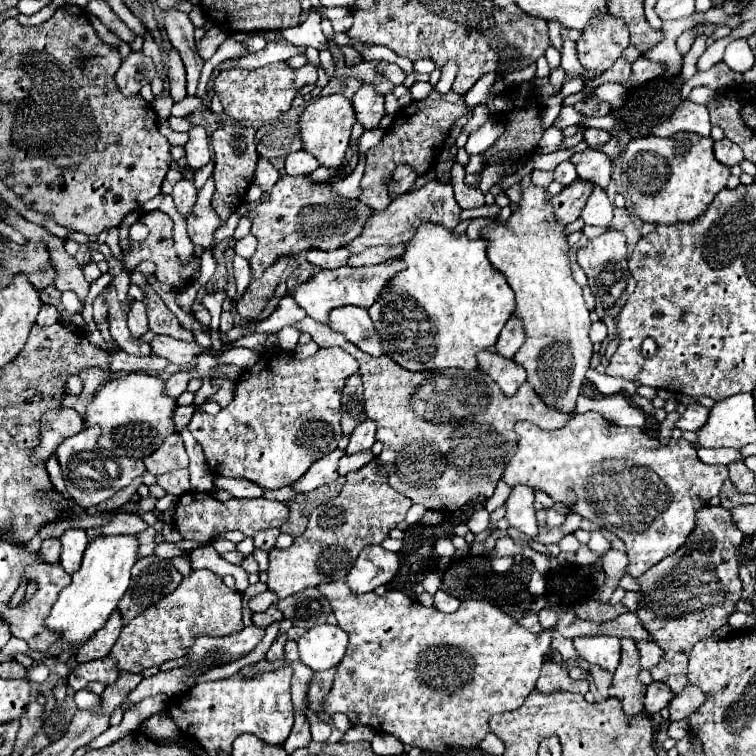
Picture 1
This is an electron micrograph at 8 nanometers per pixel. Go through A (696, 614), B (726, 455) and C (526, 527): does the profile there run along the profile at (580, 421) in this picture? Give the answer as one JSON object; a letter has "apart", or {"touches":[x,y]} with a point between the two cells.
{"A":{"touches":[680,546]},"B":{"touches":[706,462]},"C":{"touches":[523,484]}}

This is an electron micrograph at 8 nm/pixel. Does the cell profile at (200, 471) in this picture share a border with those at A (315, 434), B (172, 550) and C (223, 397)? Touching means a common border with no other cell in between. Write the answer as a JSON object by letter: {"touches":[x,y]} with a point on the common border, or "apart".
{"A":{"touches":[202,450]},"B":"apart","C":"apart"}

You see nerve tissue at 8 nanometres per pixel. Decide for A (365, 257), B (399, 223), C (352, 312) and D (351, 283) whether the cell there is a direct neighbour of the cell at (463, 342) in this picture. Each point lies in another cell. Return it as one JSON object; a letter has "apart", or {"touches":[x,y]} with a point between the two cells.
{"A":{"touches":[405,249]},"B":{"touches":[429,222]},"C":{"touches":[376,330]},"D":{"touches":[390,279]}}

